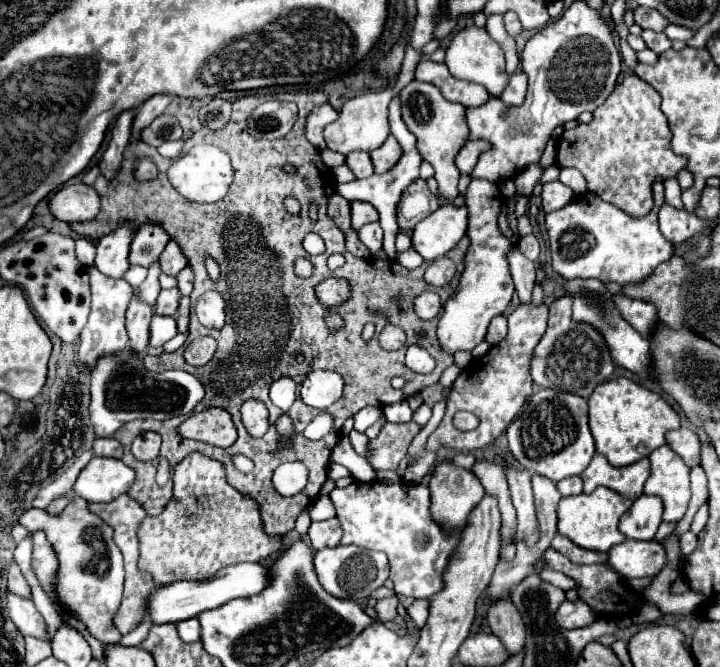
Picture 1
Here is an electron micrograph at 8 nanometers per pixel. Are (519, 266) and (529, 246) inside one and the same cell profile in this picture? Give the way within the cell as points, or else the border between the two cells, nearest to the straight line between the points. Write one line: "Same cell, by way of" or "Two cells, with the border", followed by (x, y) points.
Two cells, with the border (517, 241), (518, 245), (520, 246), (520, 251), (528, 259), (530, 259), (530, 261), (533, 261), (537, 264)

